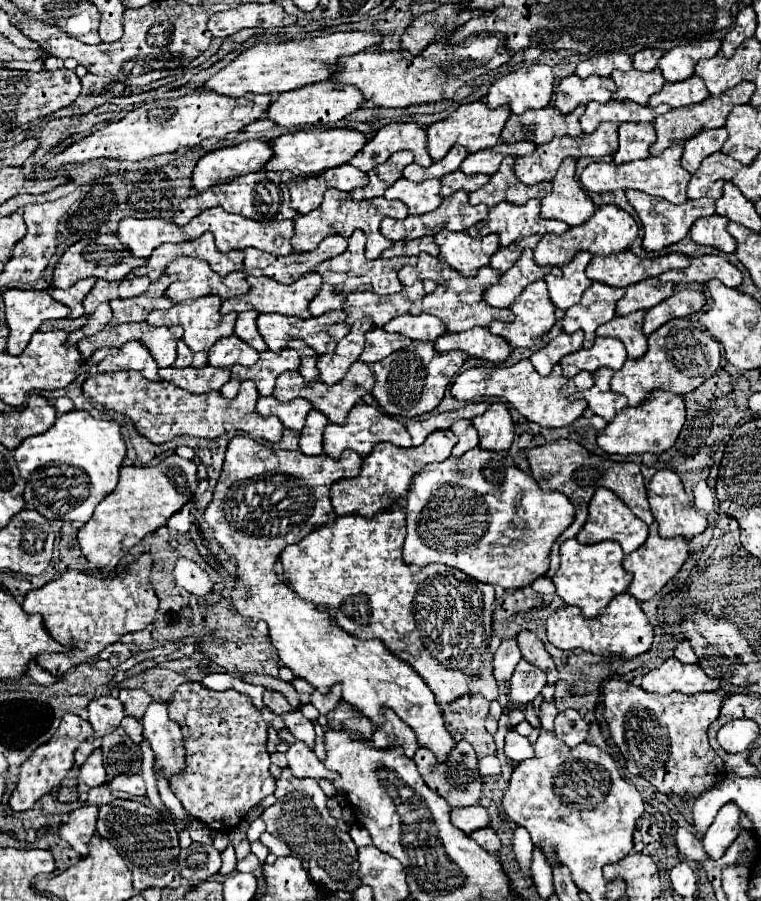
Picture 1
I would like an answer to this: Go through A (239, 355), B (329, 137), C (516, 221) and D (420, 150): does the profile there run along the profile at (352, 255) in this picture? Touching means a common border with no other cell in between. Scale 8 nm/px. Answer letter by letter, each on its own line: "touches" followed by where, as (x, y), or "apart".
A: apart
B: apart
C: apart
D: apart

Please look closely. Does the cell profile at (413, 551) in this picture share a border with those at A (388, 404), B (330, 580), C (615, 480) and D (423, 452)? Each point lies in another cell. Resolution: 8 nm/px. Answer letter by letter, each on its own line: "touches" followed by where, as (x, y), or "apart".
A: apart
B: touches (435, 562)
C: touches (569, 524)
D: touches (422, 469)

